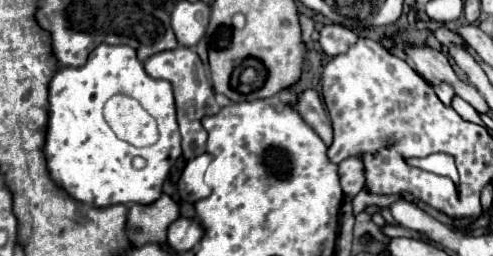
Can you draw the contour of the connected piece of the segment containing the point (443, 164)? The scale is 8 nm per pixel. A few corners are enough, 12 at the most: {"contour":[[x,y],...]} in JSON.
{"contour":[[429,155],[407,161],[411,167],[445,175],[457,185],[457,167],[451,155]]}

